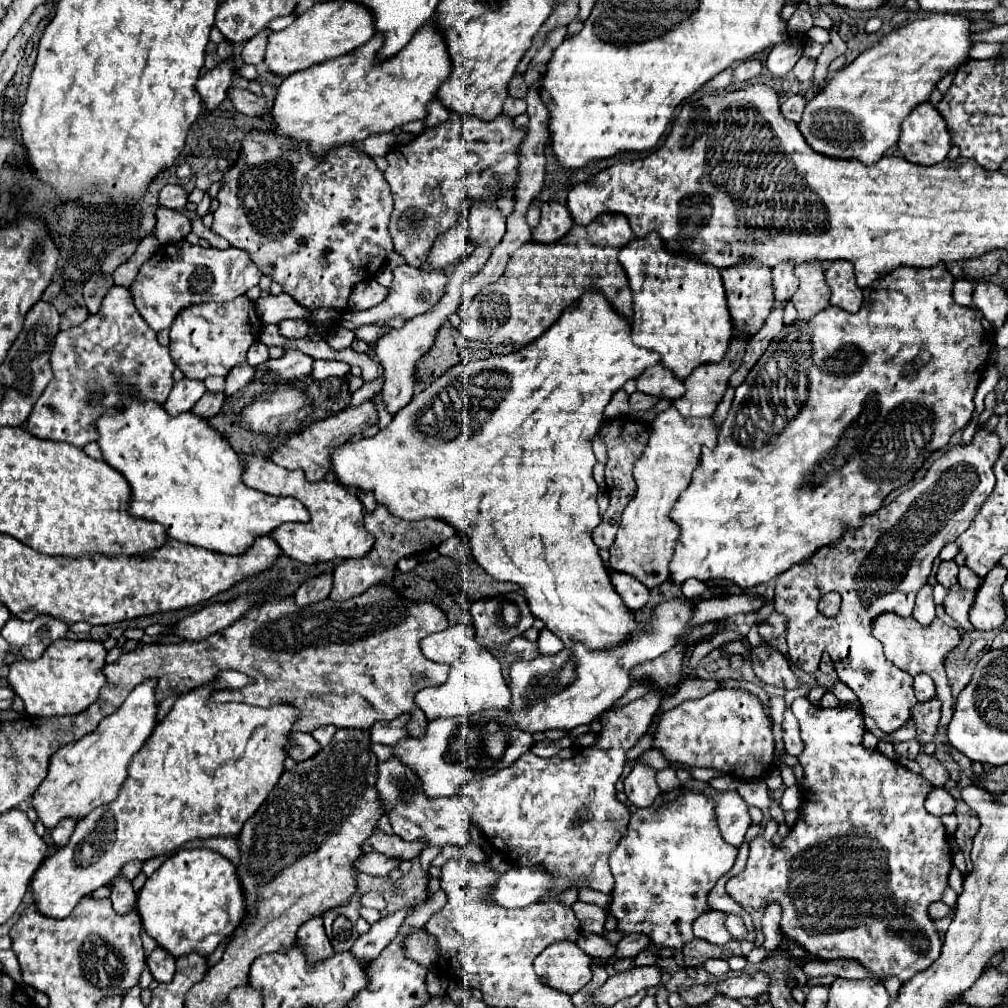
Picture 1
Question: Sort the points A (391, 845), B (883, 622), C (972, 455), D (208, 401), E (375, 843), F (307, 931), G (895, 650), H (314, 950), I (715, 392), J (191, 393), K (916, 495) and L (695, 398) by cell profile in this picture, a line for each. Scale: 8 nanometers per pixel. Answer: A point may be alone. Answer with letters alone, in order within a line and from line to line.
A E
B G
C K
D
F H
I L
J

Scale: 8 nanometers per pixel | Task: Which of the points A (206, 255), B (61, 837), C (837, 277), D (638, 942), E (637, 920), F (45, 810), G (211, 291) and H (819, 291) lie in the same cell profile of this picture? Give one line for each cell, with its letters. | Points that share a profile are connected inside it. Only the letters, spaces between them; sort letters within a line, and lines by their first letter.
A G
B
C
D
E
F
H

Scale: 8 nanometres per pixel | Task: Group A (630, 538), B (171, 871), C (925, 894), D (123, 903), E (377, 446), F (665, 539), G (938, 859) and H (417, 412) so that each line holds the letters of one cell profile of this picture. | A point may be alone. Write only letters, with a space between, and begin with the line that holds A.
A F
B
C G
D
E H

